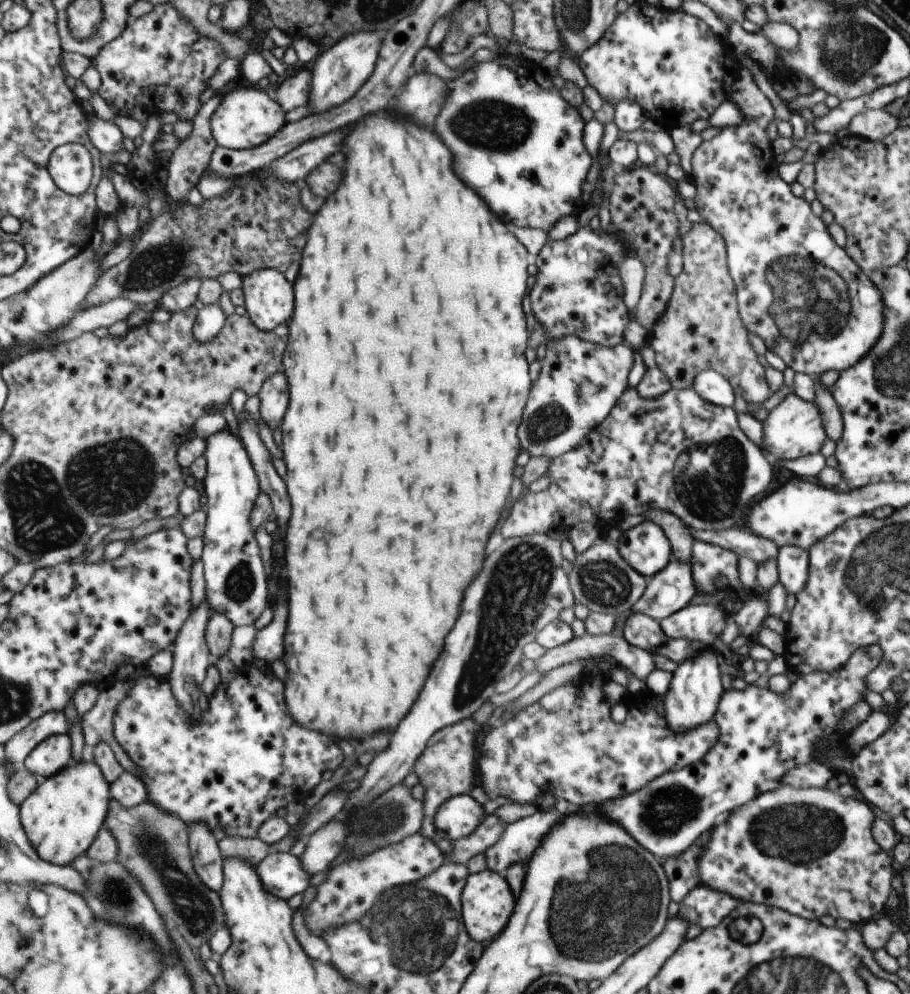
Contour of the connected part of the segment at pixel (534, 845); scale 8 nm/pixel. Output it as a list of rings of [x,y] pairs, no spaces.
[[[538,810],[528,818],[505,825],[504,834],[498,842],[484,851],[487,868],[504,875],[514,863],[525,866],[536,854],[545,836],[560,822],[562,816],[556,812]]]

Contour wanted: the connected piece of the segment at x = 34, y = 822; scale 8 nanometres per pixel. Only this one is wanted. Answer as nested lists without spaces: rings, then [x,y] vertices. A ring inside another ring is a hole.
[[[96,761],[75,762],[52,779],[42,779],[38,790],[21,805],[22,822],[30,840],[48,862],[70,866],[89,852],[102,828],[108,826],[113,784]]]

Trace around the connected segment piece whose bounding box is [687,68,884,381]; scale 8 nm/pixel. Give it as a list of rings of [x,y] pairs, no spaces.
[[[743,68],[741,79],[736,84],[736,90],[730,96],[730,101],[734,103],[742,112],[744,120],[738,126],[726,126],[721,132],[710,140],[702,141],[700,146],[692,154],[692,162],[690,164],[691,175],[688,175],[688,182],[694,184],[696,188],[696,196],[694,200],[694,210],[700,216],[725,237],[725,244],[728,246],[728,267],[729,272],[733,276],[737,287],[737,303],[740,305],[740,313],[745,327],[750,334],[755,334],[768,347],[771,359],[776,361],[782,367],[790,367],[794,372],[802,372],[808,374],[810,378],[816,381],[821,377],[823,372],[834,370],[834,372],[848,371],[850,367],[856,367],[866,355],[872,351],[872,344],[878,340],[878,336],[882,334],[882,298],[884,298],[880,289],[873,283],[872,278],[868,278],[854,262],[852,258],[842,250],[841,245],[834,241],[828,232],[828,225],[824,224],[820,216],[816,216],[810,208],[810,202],[804,200],[803,197],[796,197],[790,192],[788,182],[780,180],[778,172],[778,158],[776,154],[772,154],[772,146],[770,142],[766,142],[766,126],[770,124],[770,120],[774,120],[774,105],[770,104],[771,100],[762,92],[761,87],[757,84],[756,78],[747,68]]]

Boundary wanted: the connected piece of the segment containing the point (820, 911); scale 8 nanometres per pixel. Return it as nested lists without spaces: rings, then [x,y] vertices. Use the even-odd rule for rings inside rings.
[[[780,786],[776,790],[764,792],[756,799],[746,803],[742,807],[731,811],[728,818],[712,829],[710,840],[707,840],[706,846],[702,848],[700,856],[698,856],[698,873],[699,882],[716,892],[726,892],[732,898],[736,898],[740,903],[750,902],[766,906],[774,906],[789,912],[790,914],[806,918],[806,920],[819,920],[822,916],[832,916],[835,920],[845,918],[858,924],[858,922],[866,922],[872,916],[882,912],[884,904],[890,898],[892,892],[892,876],[894,876],[894,868],[892,868],[892,858],[888,852],[884,852],[881,846],[878,846],[876,838],[873,836],[873,827],[875,826],[874,814],[870,810],[870,806],[864,800],[856,798],[844,798],[842,794],[838,794],[838,790],[828,790],[826,787],[818,788],[792,788],[792,786]]]

